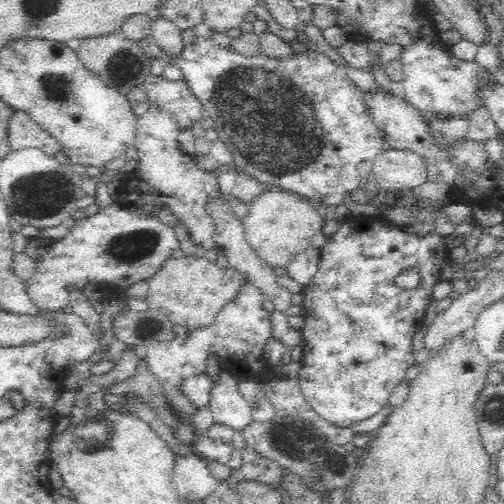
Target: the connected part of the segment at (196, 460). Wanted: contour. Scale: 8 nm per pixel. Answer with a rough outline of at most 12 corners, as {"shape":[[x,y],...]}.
{"shape":[[200,456],[176,457],[180,496],[202,500],[219,483]]}

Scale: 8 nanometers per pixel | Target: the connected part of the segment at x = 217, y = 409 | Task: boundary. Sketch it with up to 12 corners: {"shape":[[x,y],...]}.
{"shape":[[220,372],[209,409],[216,424],[242,433],[251,407],[237,380]]}

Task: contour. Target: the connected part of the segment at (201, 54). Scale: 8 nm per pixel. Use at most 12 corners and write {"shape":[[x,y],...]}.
{"shape":[[316,50],[175,62],[232,168],[342,203],[388,148]]}

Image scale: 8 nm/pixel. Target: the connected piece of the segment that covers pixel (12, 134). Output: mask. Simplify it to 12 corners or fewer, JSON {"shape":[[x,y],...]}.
{"shape":[[24,111],[9,122],[10,151],[37,148],[48,158],[61,144]]}

